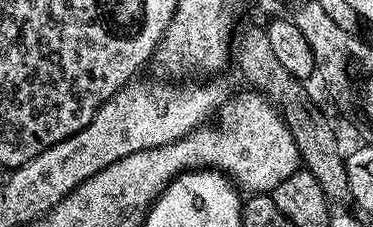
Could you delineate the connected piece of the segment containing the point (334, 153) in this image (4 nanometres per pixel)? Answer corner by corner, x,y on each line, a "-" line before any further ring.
243,24
233,34
232,59
241,67
242,74
253,83
250,85
260,86
264,95
285,117
285,124
291,130
291,136
295,138
295,146
301,155
301,164
308,172
315,174
319,186
323,186
326,201
333,206
344,205
341,203
349,200
345,166
346,153
341,152
340,146
337,145
337,136
333,133
328,118
313,105
312,98
305,93
306,85
291,74
287,74
287,69
280,64
279,58
275,58
275,50
271,50
268,31
262,25
260,28
257,24

